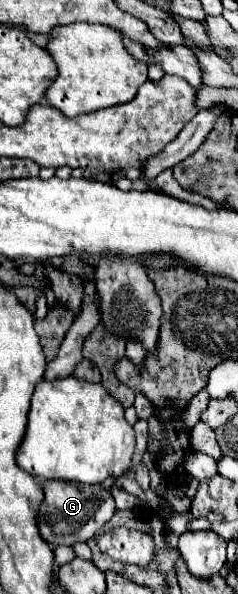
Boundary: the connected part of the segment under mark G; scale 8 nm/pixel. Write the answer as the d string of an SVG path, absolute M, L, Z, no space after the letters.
M47 481L43 485L43 501L37 511L37 525L41 537L49 545L75 545L89 541L113 517L115 501L103 485L69 485L69 481Z

